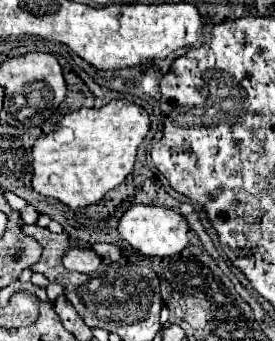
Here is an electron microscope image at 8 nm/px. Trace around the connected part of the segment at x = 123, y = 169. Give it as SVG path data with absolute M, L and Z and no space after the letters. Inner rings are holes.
M112 100L100 110L96 108L80 108L76 112L66 114L60 122L58 128L40 136L36 144L32 146L32 190L46 196L54 198L72 210L86 208L90 204L96 204L104 198L108 190L114 186L122 184L124 178L132 172L134 160L136 160L136 150L140 142L144 140L146 132L150 128L148 114L144 108L126 102L126 100Z

